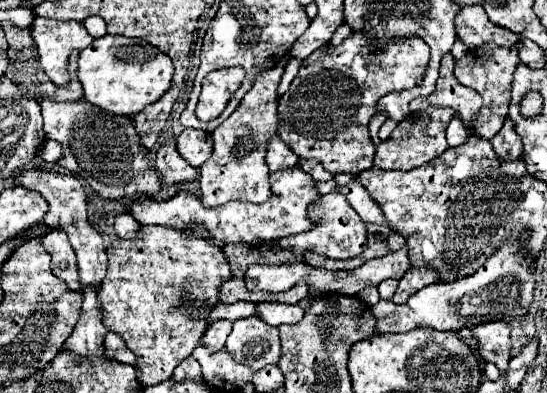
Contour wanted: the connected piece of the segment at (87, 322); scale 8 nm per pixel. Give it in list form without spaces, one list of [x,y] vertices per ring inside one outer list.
[[[88,287],[84,291],[84,303],[80,321],[74,327],[72,335],[64,343],[64,349],[76,353],[76,355],[100,355],[104,357],[104,337],[108,329],[102,325],[102,311],[98,309],[98,287]]]

